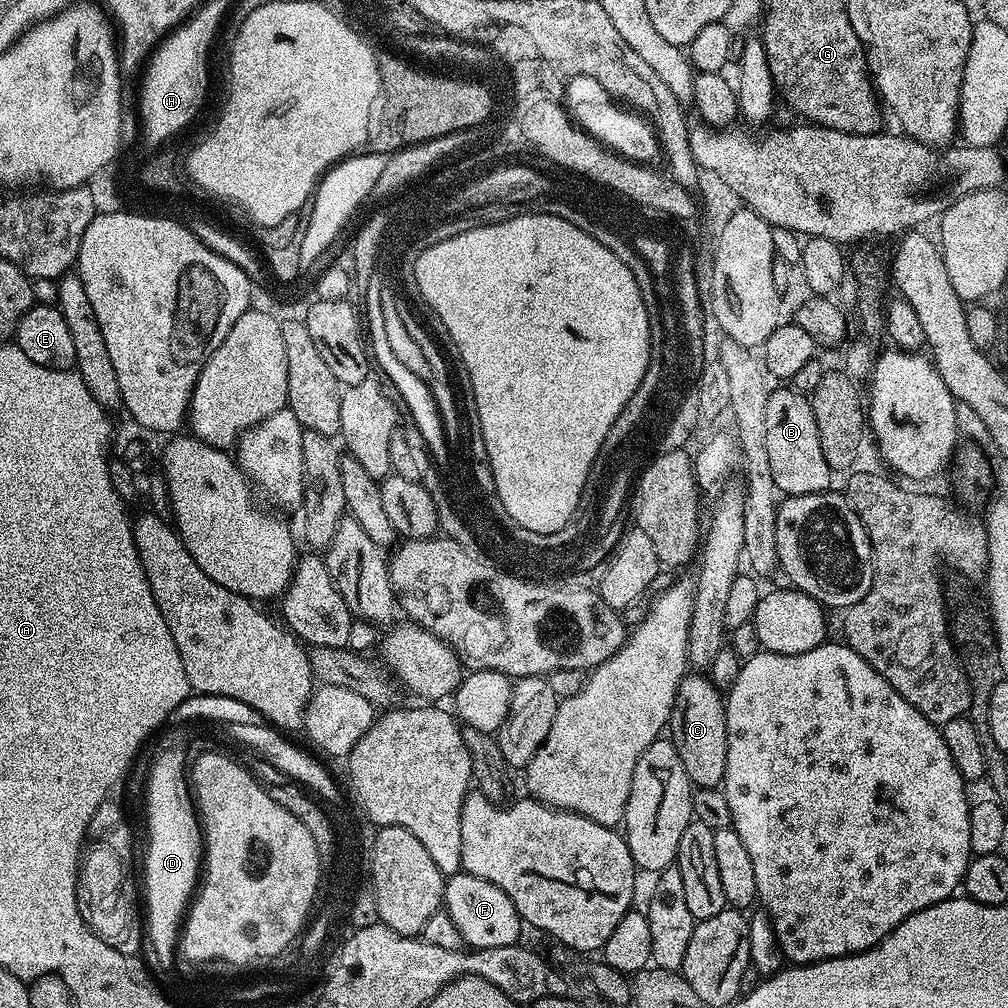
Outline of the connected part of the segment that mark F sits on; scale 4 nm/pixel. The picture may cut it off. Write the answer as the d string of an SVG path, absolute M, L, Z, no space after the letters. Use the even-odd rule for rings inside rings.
M463 870L447 877L442 908L450 914L450 918L454 918L454 926L458 926L469 949L510 946L521 939L522 921L514 902L510 902L510 894L494 886L494 882L486 882L485 878Z

